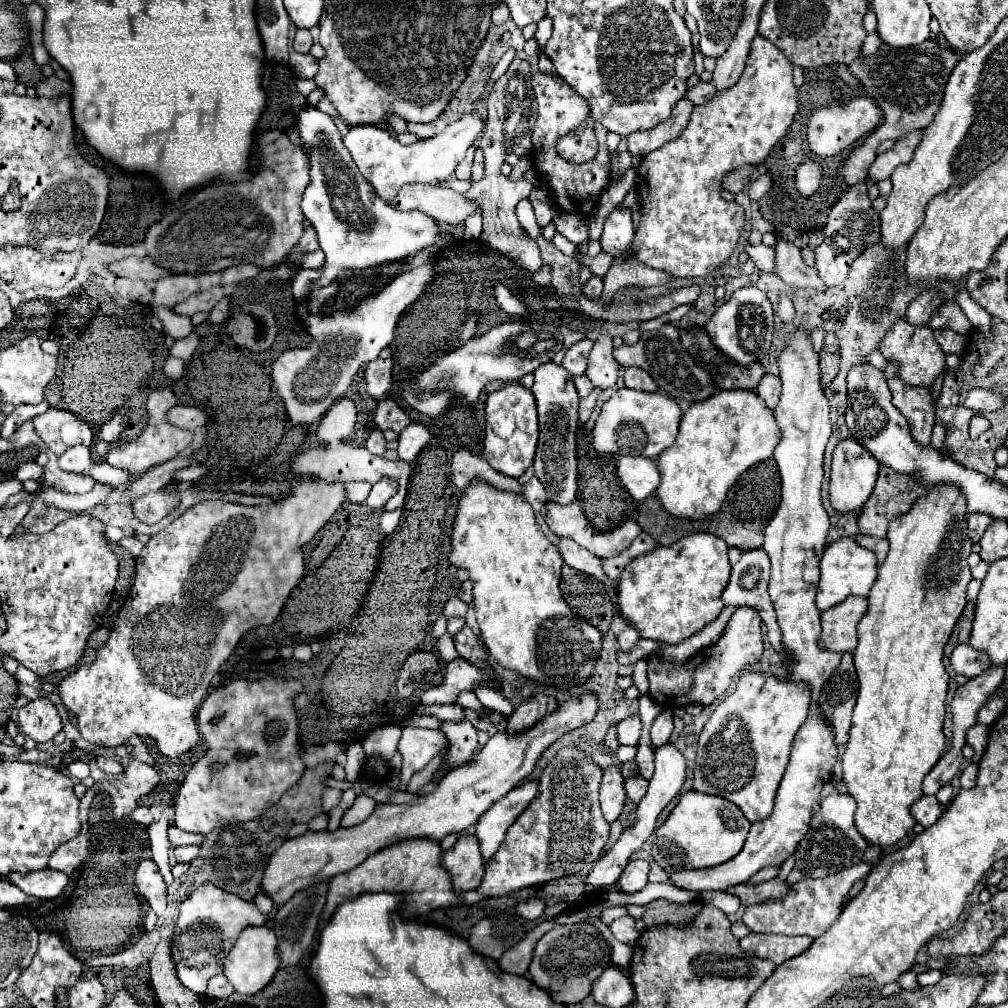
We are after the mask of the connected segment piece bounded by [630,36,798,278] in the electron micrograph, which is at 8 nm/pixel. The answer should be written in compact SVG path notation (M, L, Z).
M756 36L746 60L746 68L738 82L722 92L716 92L710 102L696 106L688 128L676 140L642 158L636 176L640 224L636 226L630 246L632 258L650 268L670 272L678 278L706 278L720 264L724 264L740 240L740 234L746 226L746 216L740 204L720 198L722 178L734 168L762 162L774 144L786 134L796 110L798 104L796 86L792 84L792 62L770 40Z

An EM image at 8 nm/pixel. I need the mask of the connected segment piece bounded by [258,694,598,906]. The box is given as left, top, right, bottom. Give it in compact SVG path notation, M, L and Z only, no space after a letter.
M584 694L580 700L570 700L562 708L558 708L552 716L546 716L528 732L508 736L496 734L484 744L484 748L476 754L476 758L460 768L448 772L434 792L428 796L416 798L412 804L376 804L372 816L368 816L362 824L352 828L338 828L334 832L306 832L298 838L286 840L274 854L266 866L264 878L258 886L260 892L268 894L276 906L288 902L298 890L306 890L316 882L330 880L336 874L350 872L360 866L370 854L406 840L406 838L432 838L442 840L446 834L462 834L468 826L476 824L478 818L502 796L508 794L520 780L524 780L542 752L554 744L564 732L590 722L598 710L598 702L594 694Z

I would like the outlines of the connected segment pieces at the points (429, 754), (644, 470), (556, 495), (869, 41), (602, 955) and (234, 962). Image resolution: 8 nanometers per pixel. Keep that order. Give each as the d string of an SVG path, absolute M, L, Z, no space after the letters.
M402 726L402 738L398 742L398 752L402 754L400 788L406 788L410 776L422 770L434 756L442 754L442 750L446 748L448 748L448 738L442 730Z
M618 456L616 458L616 474L628 494L642 502L648 498L660 484L660 474L654 460L642 458L642 456Z
M542 364L534 370L532 394L538 406L540 440L534 456L534 470L546 486L546 498L554 502L572 502L576 498L576 428L578 428L578 392L572 376L558 364Z
M876 32L867 34L860 56L862 56L862 58L868 58L870 54L874 54L874 52L880 48L880 44L882 44L882 40L878 38Z
M572 924L572 926L556 926L546 932L536 948L528 968L528 978L548 990L552 998L560 1004L574 1004L584 1000L592 982L602 974L602 970L610 964L610 946L604 936L590 924Z
M248 926L242 930L234 948L224 958L224 976L228 978L228 982L234 986L238 994L246 994L246 996L256 994L274 978L280 966L276 946L278 946L276 934L268 926Z

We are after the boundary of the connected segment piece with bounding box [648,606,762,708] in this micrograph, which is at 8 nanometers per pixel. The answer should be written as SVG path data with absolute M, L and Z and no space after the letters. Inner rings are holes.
M748 606L738 608L728 624L720 640L712 646L702 648L694 658L670 666L670 662L660 660L656 656L648 658L648 680L650 680L650 696L664 708L684 708L688 704L702 704L710 706L718 698L726 694L734 676L746 670L746 666L756 664L762 658L762 632L760 632L760 616L756 610Z

